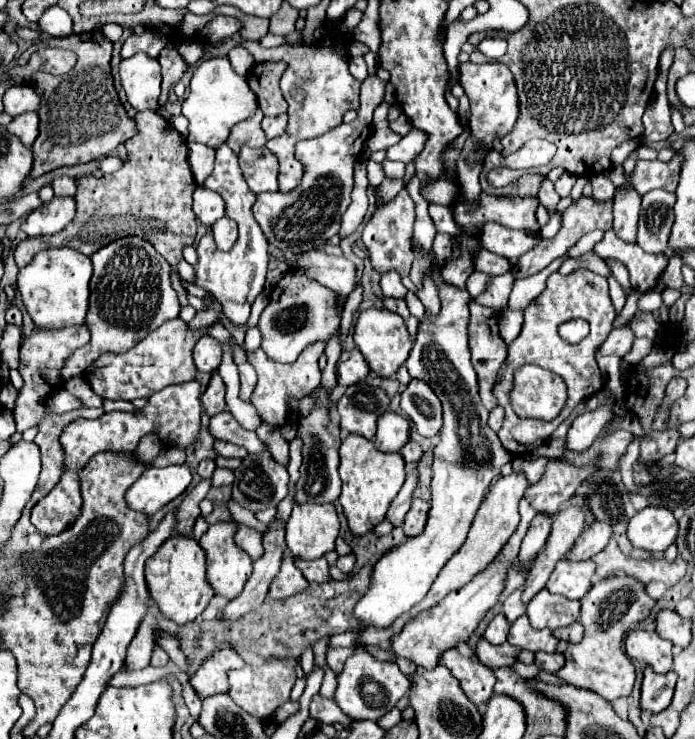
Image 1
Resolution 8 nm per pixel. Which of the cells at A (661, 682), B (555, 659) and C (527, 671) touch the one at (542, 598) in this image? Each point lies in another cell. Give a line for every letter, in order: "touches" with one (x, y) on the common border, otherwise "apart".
A: apart
B: apart
C: apart

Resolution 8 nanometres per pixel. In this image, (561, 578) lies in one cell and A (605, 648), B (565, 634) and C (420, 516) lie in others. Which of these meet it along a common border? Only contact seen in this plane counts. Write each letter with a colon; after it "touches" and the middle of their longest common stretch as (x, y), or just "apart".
A: touches (587, 592)
B: apart
C: apart

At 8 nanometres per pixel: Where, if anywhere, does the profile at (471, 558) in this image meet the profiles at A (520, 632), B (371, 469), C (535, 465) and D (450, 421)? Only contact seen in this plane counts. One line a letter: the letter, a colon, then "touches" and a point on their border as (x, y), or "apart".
A: apart
B: apart
C: touches (524, 474)
D: touches (458, 549)

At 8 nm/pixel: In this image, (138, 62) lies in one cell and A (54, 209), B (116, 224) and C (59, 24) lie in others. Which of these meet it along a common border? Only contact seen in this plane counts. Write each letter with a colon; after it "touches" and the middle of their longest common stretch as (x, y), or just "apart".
A: apart
B: touches (147, 109)
C: apart

